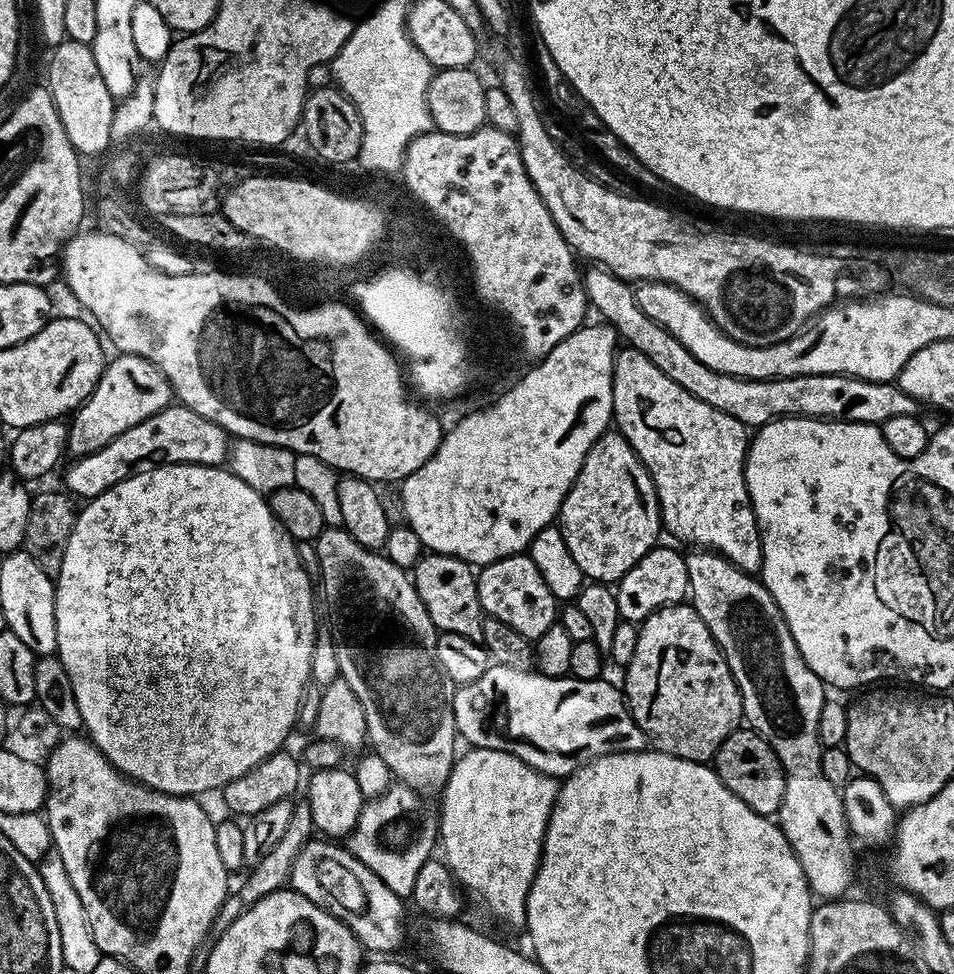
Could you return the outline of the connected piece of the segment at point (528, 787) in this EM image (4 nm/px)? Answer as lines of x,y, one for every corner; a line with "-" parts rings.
469,747
468,753
461,755
456,763
452,766
452,772
448,776
448,781
444,784
444,790
439,797
438,803
438,819
440,822
440,831
438,833
438,844
444,853
442,859
447,864
452,875
456,877
461,885
464,884
501,920
504,924
509,924
512,928
523,929
525,927
524,919
526,918
526,898
530,894
530,886
536,877
536,871
540,865
540,856
544,853
544,835
546,834
546,826
548,819
552,813
552,807
556,801
557,781
550,776
544,776
538,770
534,770
530,766
526,766
526,762
522,762
518,758
514,758
514,754
506,754
502,750
490,750
489,748

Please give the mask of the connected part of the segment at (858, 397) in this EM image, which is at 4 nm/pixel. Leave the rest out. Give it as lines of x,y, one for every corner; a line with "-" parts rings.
592,266
589,269
589,272
583,273
584,289
588,295
589,305
600,311
599,319
605,325
610,326
627,347
646,354
646,358
650,358
650,362
654,362
654,366
658,366
658,370
662,370
662,374
666,374
666,378
678,382
678,386
682,386
682,390
694,394
694,398
706,402
706,406
714,406
714,410
722,410
726,414
738,418
738,422
742,422
749,429
761,428
763,424
769,424
772,420
780,420
783,416
808,416
811,420
882,425
886,422
886,418
899,418
902,414
917,415
918,401
902,390
896,382
870,382
857,376
839,376
838,374
810,374
809,376
791,376
777,380
747,380
730,374
722,374
718,370
710,370
710,366
702,366
702,362
698,362
698,358
694,358
694,354
690,354
690,350
686,350
686,346
682,346
682,342
678,342
678,338
674,338
674,334
670,334
670,330
666,330
658,322
654,322
654,318
650,318
639,308
636,304
636,293
629,281
619,280
613,272
608,272
599,266

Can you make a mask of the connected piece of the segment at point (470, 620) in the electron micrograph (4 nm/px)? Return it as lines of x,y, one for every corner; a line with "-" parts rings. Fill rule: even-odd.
433,552
421,556
416,567
411,569
410,575
416,585
416,593
420,595
422,606
426,606
426,614
430,614
436,629
441,633
462,634
462,638
480,641
484,616
476,589
477,573
473,565
453,556

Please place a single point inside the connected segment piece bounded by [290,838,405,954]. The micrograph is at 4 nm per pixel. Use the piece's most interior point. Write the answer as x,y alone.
335,879

